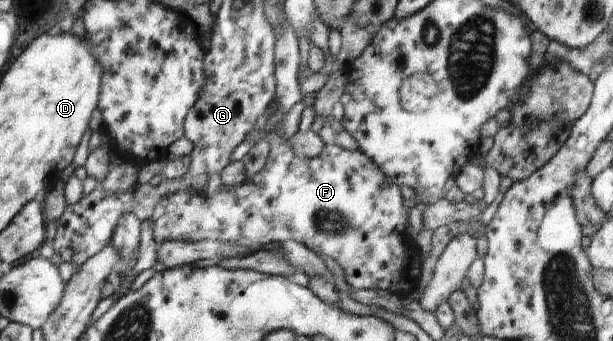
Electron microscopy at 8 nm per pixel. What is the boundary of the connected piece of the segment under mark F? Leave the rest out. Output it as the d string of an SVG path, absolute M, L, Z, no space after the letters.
M275 131L269 133L271 152L267 163L247 183L231 187L221 185L215 193L207 193L205 188L163 197L149 219L157 245L163 241L229 241L255 252L294 240L307 248L314 248L317 256L325 255L336 261L352 288L379 289L399 297L412 296L419 290L423 261L406 233L410 211L403 203L399 186L389 183L385 173L361 151L347 151L334 144L325 145L315 158L297 158L289 140Z

